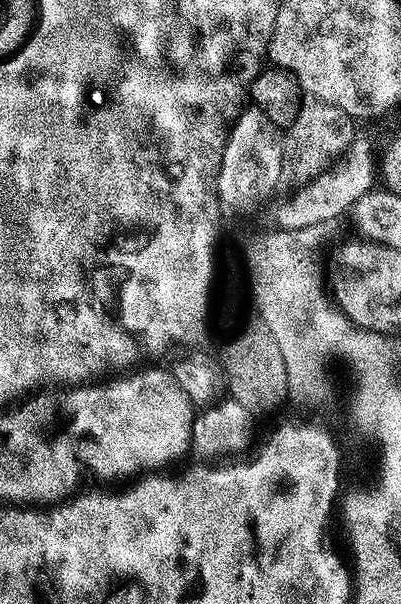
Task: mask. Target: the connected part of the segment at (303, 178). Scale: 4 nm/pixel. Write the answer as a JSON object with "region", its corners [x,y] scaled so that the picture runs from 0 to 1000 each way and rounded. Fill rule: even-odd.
{"region":[[[798,166],[758,171],[741,197],[713,214],[706,233],[706,298],[726,308],[753,308],[783,291],[796,291],[848,263],[875,243],[890,219],[878,194],[865,192],[840,175]]]}

